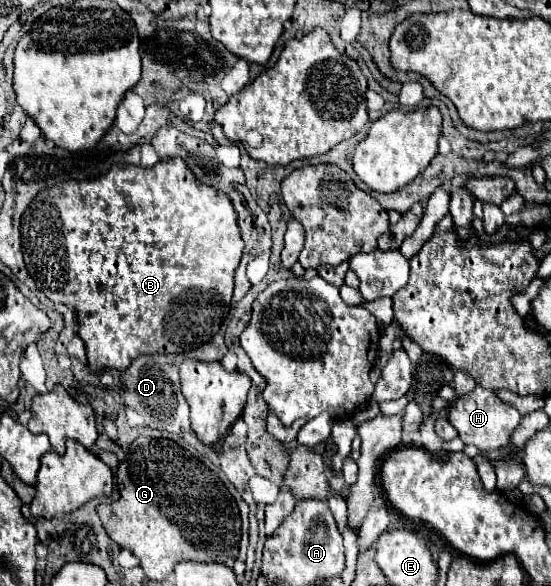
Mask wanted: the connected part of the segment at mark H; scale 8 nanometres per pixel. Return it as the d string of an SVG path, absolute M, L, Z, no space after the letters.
M477 386L475 392L471 392L469 396L457 398L455 404L451 404L447 418L459 432L463 444L473 444L481 452L491 452L507 446L515 426L519 424L519 412L513 406L499 400L493 390L485 390L481 386Z

